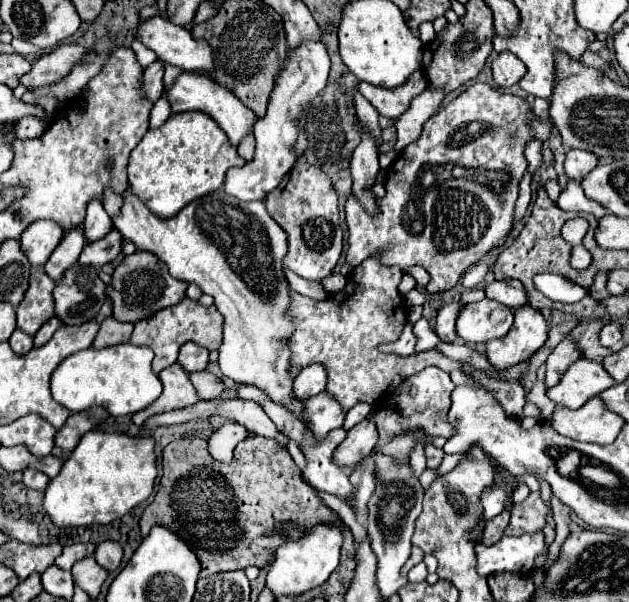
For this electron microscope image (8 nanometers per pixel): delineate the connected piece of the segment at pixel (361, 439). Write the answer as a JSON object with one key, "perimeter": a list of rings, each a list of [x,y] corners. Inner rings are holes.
{"perimeter":[[[364,419],[354,429],[348,431],[346,439],[340,443],[340,447],[336,447],[332,461],[340,467],[352,467],[362,459],[366,459],[376,447],[376,443],[378,443],[376,425]]]}

